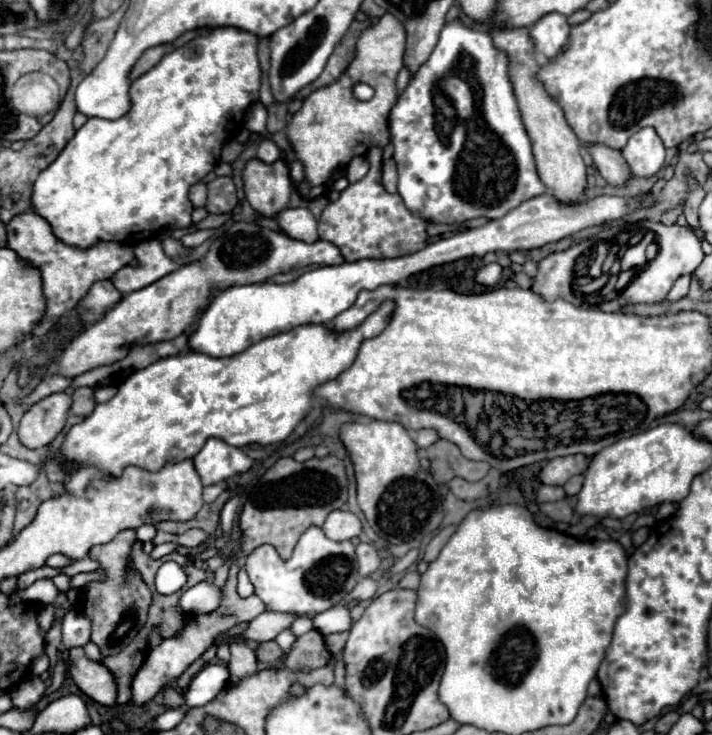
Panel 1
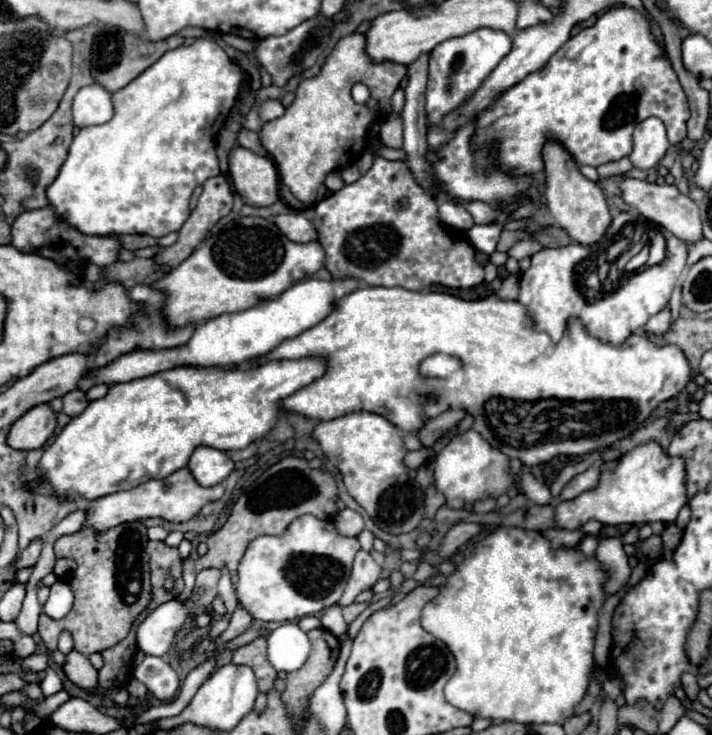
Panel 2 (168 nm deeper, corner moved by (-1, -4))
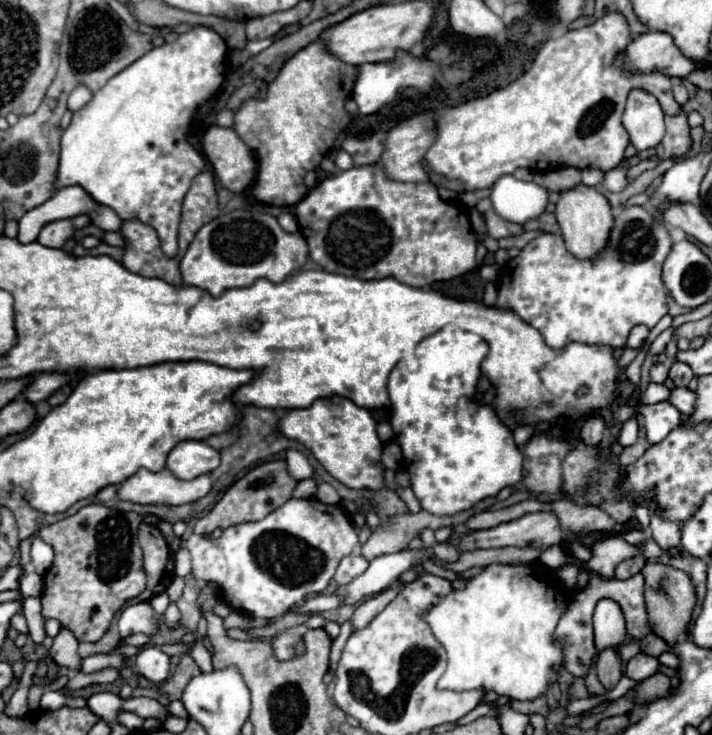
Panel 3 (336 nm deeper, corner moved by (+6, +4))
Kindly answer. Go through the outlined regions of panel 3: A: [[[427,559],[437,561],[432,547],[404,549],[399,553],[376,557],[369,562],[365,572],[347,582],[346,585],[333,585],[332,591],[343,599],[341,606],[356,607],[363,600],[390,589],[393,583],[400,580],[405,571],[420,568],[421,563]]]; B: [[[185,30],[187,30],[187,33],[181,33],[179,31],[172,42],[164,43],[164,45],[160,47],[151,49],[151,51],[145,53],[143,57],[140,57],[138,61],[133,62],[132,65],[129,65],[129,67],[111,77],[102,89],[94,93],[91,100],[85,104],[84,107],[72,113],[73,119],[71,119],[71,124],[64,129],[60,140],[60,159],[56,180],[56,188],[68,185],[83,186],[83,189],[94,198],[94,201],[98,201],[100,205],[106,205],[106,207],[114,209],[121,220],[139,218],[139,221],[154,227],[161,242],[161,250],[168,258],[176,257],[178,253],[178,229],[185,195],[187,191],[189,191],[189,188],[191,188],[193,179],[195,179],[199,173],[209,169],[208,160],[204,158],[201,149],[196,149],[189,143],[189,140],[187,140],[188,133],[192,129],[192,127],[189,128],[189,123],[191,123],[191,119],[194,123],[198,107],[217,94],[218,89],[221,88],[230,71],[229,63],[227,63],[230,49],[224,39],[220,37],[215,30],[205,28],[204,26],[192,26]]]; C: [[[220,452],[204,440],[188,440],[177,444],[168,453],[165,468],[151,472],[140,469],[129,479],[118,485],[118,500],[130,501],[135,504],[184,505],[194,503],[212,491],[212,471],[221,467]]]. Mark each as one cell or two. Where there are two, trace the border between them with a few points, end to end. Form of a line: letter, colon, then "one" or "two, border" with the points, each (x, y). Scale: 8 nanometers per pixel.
A: one
B: one
C: two, border (165, 468), (181, 479), (190, 479), (203, 473), (210, 474)

